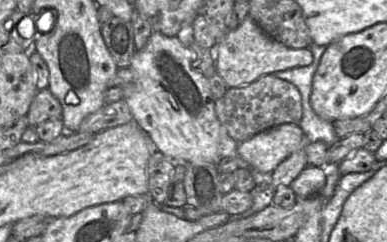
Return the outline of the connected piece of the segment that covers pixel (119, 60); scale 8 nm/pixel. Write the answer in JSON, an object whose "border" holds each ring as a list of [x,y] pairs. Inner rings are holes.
{"border":[[[113,16],[101,25],[103,40],[118,68],[128,68],[136,52],[131,21]]]}

